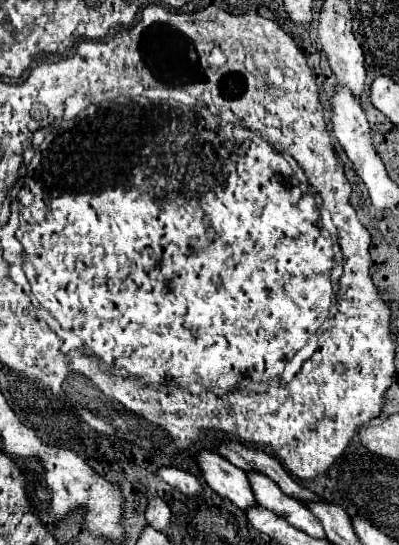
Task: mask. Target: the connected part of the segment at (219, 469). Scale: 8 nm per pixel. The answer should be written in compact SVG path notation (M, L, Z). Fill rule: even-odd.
M200 451L198 465L200 465L200 471L202 471L206 483L218 495L230 499L242 511L248 511L250 507L258 507L254 493L250 489L248 475L244 471L240 471L236 465L232 465L228 459L220 457L218 453Z

